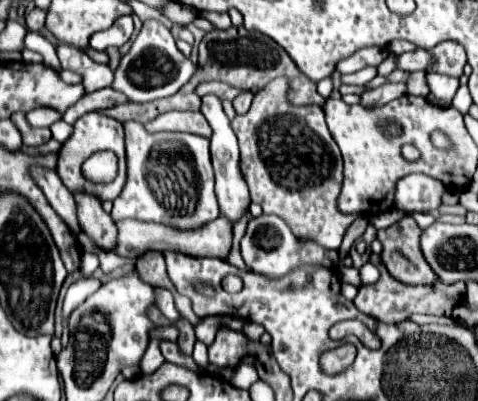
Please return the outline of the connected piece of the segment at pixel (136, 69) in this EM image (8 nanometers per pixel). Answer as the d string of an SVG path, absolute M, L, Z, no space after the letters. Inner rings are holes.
M147 20L143 22L143 28L131 50L121 58L111 88L121 90L121 94L125 94L131 102L151 102L179 92L181 86L185 86L195 74L195 70L197 66L191 64L191 60L185 58L175 46L171 30L157 20Z

